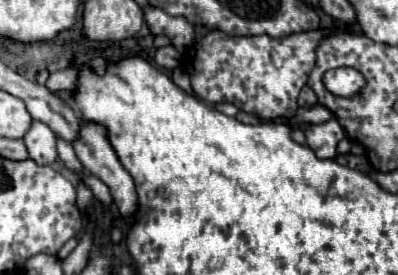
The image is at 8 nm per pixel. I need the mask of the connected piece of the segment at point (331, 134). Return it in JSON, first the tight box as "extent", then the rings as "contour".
{"extent":[305,118,345,158],"contour":[[[331,118],[323,124],[311,124],[305,130],[307,146],[317,154],[317,158],[335,158],[337,156],[337,144],[345,138],[345,130],[337,122],[337,118]]]}

